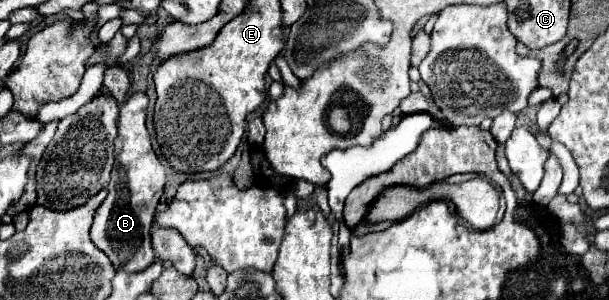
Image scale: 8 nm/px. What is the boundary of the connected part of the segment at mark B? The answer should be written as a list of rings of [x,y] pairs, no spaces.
[[[134,92],[120,106],[118,136],[114,142],[116,154],[108,196],[104,198],[102,206],[96,208],[96,218],[90,230],[92,242],[112,260],[116,270],[124,272],[140,272],[156,260],[150,246],[150,226],[154,222],[154,212],[164,190],[166,174],[150,144],[146,130],[146,106],[148,96],[144,92]]]

